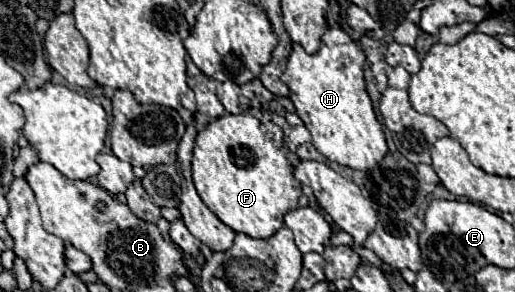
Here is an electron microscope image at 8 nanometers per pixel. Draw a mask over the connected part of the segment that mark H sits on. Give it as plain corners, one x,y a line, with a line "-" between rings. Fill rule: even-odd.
329,24
321,36
321,48
315,54
307,54
299,44
293,44
287,70
281,76
291,90
289,98
295,104
297,116
313,136
313,146
327,160
355,170
371,170
387,154
385,134
365,90
363,64
365,52
359,42
341,26

